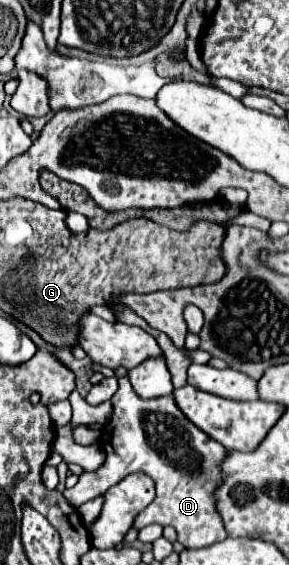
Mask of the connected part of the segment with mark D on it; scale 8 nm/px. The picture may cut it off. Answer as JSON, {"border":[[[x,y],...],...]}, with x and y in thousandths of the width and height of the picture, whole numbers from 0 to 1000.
{"border":[[[443,667],[408,671],[408,692],[388,703],[388,720],[394,720],[394,731],[388,731],[381,749],[353,759],[353,784],[346,784],[367,798],[367,816],[332,834],[284,837],[277,851],[249,865],[221,869],[221,880],[235,883],[235,890],[270,897],[270,894],[325,883],[332,876],[360,876],[360,869],[374,869],[374,862],[401,858],[436,841],[505,837],[540,855],[540,880],[471,915],[471,922],[464,922],[471,936],[491,936],[519,926],[554,926],[561,933],[595,929],[616,940],[623,961],[651,972],[685,972],[685,968],[713,968],[713,965],[775,958],[789,950],[789,943],[782,943],[782,936],[768,929],[768,915],[747,901],[747,865],[768,855],[768,816],[782,812],[789,795],[775,788],[754,788],[754,781],[740,781],[713,766],[699,766],[671,749],[657,749],[657,742],[616,724],[595,699],[519,706],[519,710],[484,706],[464,696]]]}

